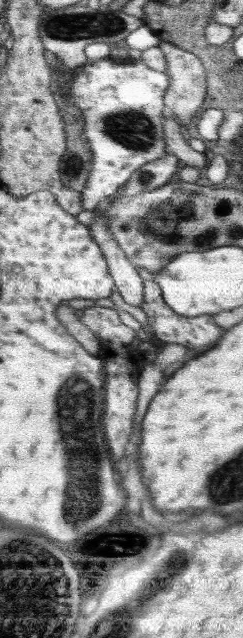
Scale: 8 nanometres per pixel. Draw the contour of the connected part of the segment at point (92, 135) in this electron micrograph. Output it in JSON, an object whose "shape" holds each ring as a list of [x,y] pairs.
{"shape":[[[108,58],[97,62],[83,62],[75,65],[74,84],[71,88],[72,101],[82,109],[84,117],[83,134],[91,147],[93,155],[88,180],[81,192],[81,201],[85,210],[92,211],[96,206],[112,198],[128,182],[132,173],[148,162],[163,158],[167,152],[164,142],[164,94],[168,89],[170,78],[165,72],[154,70],[142,60],[117,63]]]}

